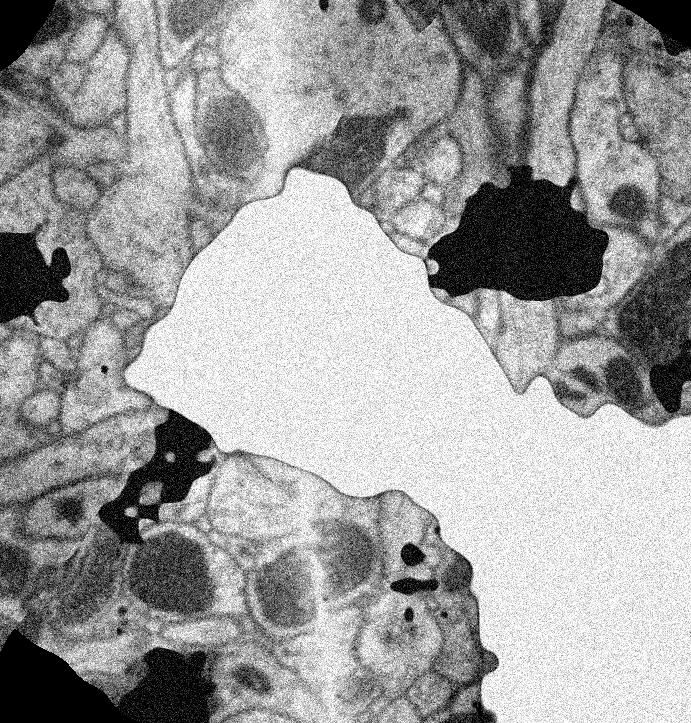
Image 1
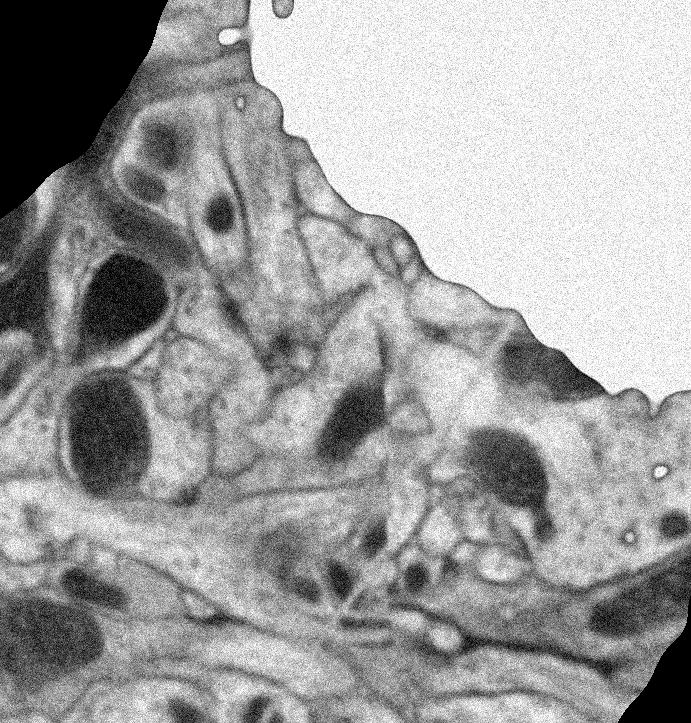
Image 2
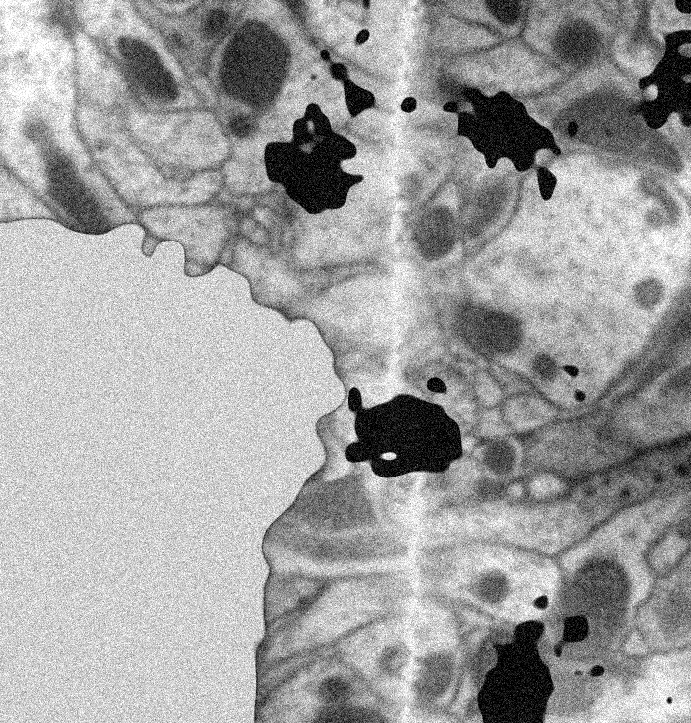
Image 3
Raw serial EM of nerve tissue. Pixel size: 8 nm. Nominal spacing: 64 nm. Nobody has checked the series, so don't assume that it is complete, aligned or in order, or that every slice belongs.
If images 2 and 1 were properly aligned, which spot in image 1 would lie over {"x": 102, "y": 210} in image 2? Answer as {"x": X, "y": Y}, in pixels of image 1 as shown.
{"x": 86, "y": 603}

